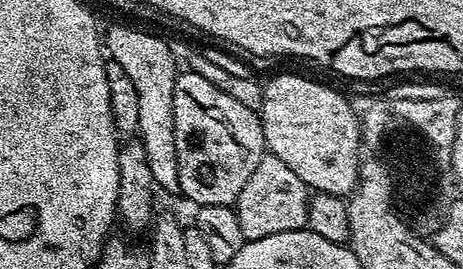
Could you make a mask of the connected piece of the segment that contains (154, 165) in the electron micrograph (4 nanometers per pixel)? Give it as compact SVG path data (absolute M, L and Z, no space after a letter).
M131 23L116 24L102 36L102 44L107 55L134 82L134 91L138 93L138 138L146 146L146 158L150 165L150 174L154 174L157 189L174 194L180 192L178 182L178 162L174 146L174 82L178 75L176 60L172 57L172 48L155 31L143 32L140 26Z

